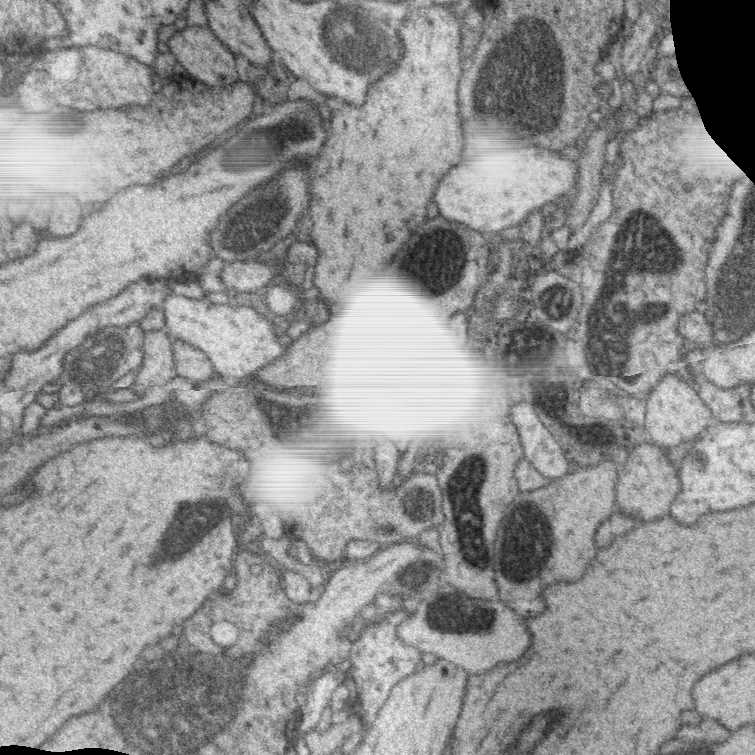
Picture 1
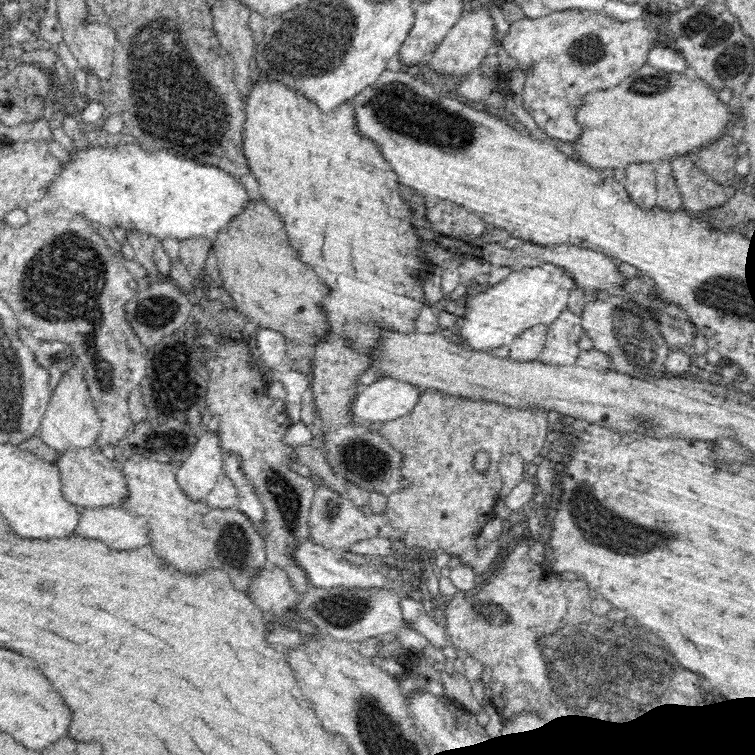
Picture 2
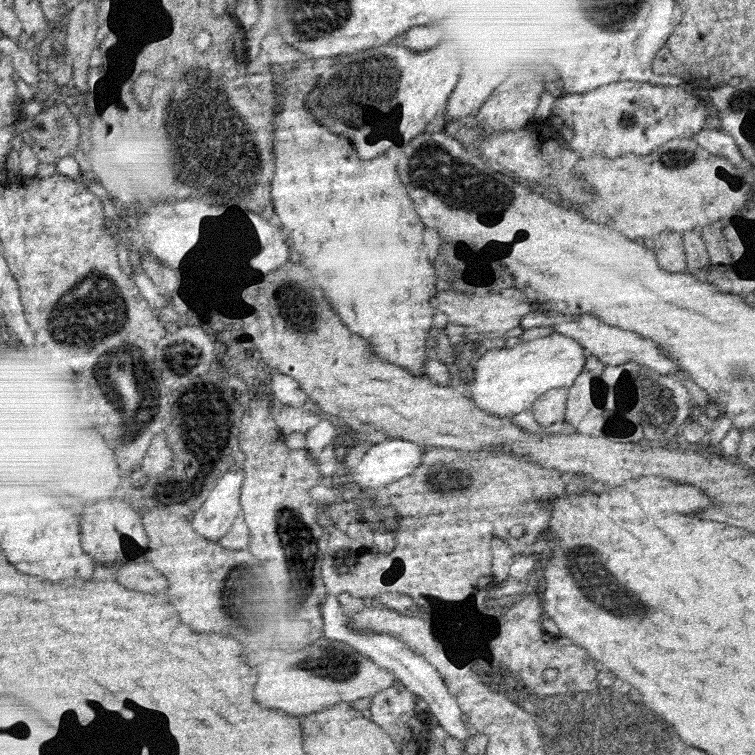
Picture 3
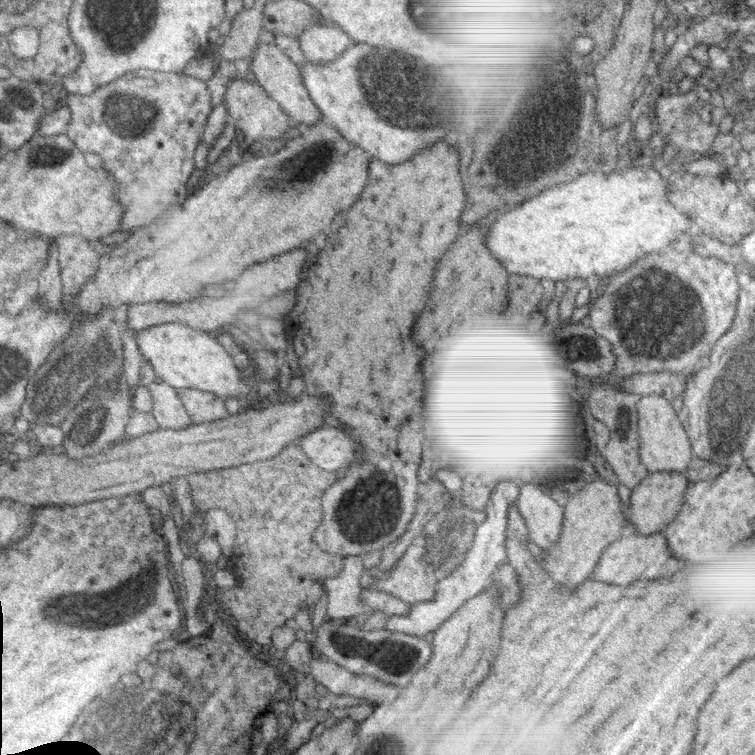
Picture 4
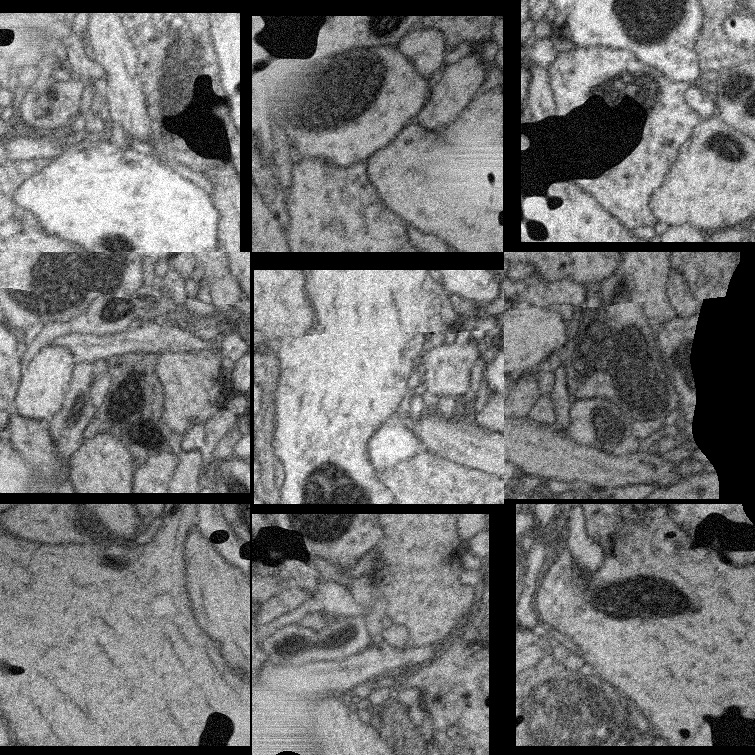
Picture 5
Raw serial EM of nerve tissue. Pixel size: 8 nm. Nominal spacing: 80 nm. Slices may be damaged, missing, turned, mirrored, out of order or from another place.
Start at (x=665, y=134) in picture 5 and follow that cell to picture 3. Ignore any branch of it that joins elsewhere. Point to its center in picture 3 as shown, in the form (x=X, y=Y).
(x=628, y=118)

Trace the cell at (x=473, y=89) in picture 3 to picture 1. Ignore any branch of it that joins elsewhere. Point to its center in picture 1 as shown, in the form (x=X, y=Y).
(x=230, y=20)

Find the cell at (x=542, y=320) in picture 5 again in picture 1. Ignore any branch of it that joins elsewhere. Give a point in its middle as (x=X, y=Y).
(x=238, y=340)

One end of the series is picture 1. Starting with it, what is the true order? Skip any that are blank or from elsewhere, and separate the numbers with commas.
1, 3, 2, 4, 5

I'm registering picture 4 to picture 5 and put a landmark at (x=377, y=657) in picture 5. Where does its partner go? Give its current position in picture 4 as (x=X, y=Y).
(x=301, y=659)

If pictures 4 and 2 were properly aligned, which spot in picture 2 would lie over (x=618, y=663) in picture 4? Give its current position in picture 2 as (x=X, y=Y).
(x=129, y=624)

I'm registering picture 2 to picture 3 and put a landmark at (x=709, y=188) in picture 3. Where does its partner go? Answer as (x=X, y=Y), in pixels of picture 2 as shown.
(x=672, y=115)

